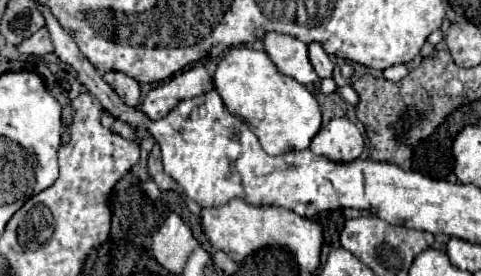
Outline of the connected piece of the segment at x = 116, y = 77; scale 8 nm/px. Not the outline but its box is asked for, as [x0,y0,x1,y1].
[104,71,140,107]

